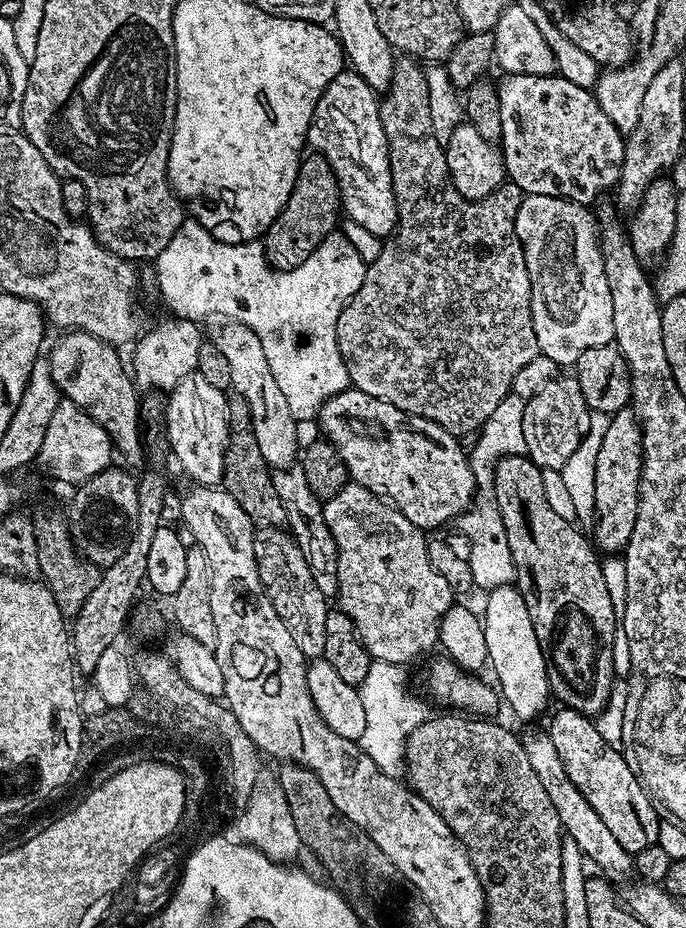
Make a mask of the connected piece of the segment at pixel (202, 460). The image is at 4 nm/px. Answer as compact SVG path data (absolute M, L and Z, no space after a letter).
M195 374L182 378L176 387L171 389L166 400L163 425L166 427L166 440L172 447L178 463L184 467L186 475L200 486L216 486L224 479L224 455L228 449L228 396L222 390L214 390L206 378Z

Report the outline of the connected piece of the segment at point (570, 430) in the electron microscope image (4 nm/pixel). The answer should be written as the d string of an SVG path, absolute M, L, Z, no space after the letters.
M557 375L555 380L546 382L538 394L524 405L522 414L522 434L526 434L526 455L540 469L563 469L567 460L579 448L587 434L590 409L575 375Z

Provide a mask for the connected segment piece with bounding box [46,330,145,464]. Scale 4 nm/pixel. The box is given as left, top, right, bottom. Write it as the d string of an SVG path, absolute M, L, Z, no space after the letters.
M68 330L61 336L64 337L53 346L52 353L46 356L49 372L61 397L69 404L77 404L90 419L98 422L98 426L104 428L112 439L113 449L119 455L121 452L132 464L142 463L145 444L140 414L142 396L125 361L124 364L120 361L116 353L119 351L105 340L94 338L94 334Z

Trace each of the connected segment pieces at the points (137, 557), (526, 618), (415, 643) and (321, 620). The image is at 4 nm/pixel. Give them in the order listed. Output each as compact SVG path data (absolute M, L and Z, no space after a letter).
M148 472L144 477L141 475L139 479L137 479L136 485L138 486L138 522L136 523L136 529L134 530L134 534L132 535L130 546L126 546L126 550L122 550L122 558L118 558L118 562L114 562L109 566L109 568L105 568L103 569L103 571L101 571L98 586L94 586L94 590L90 590L90 598L86 598L86 602L82 602L82 610L78 612L78 614L70 624L70 635L72 637L72 663L77 673L79 673L79 675L84 678L91 677L94 666L98 666L98 657L100 657L100 655L104 653L107 648L113 647L114 642L119 641L116 639L119 638L120 631L122 631L124 628L124 623L126 623L127 620L130 620L130 614L128 618L128 607L130 607L131 604L135 602L136 595L138 595L140 592L140 584L142 588L142 585L148 579L148 575L146 574L146 561L148 555L150 555L150 542L154 539L154 534L156 533L156 531L158 531L158 529L162 526L162 520L160 520L160 511L162 511L164 508L164 495L166 495L168 492L168 484L163 480L162 477L159 476L158 473Z
M502 584L487 593L488 601L484 604L482 619L484 633L486 634L486 650L488 651L488 664L496 675L495 683L498 685L499 695L508 703L508 708L520 720L532 720L544 712L544 707L550 701L548 691L548 671L546 658L538 646L538 634L534 634L534 622L530 622L530 610L526 610L526 602L522 598L520 589L512 584Z
M349 482L342 490L338 491L338 494L334 495L334 498L323 501L323 506L326 526L330 526L330 534L334 538L338 550L338 590L336 596L338 601L340 600L339 611L345 612L350 618L350 622L354 622L354 626L358 630L358 638L364 643L373 660L394 662L405 666L411 665L411 660L416 660L423 652L428 652L432 647L434 649L437 647L440 638L440 623L446 614L446 610L450 610L454 603L452 587L446 582L446 578L442 578L442 574L438 574L438 570L434 570L434 566L430 566L428 540L425 533L418 526L414 526L414 522L410 522L410 518L406 518L406 514L402 514L399 510L393 508L384 497L376 496L360 484Z
M278 528L257 531L254 562L258 566L258 578L264 592L270 598L278 618L282 618L286 630L290 630L290 638L298 642L298 650L302 650L309 661L321 659L326 646L326 614L330 611L330 604L314 583L310 566L306 566L306 558L292 533Z

